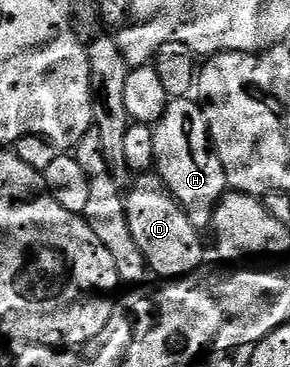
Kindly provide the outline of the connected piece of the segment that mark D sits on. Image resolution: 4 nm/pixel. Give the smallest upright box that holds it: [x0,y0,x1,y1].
[125,172,204,281]

